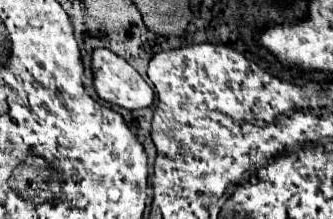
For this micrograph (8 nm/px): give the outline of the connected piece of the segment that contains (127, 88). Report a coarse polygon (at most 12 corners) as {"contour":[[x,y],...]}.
{"contour":[[95,49],[93,89],[123,109],[153,103],[153,89],[123,57]]}

